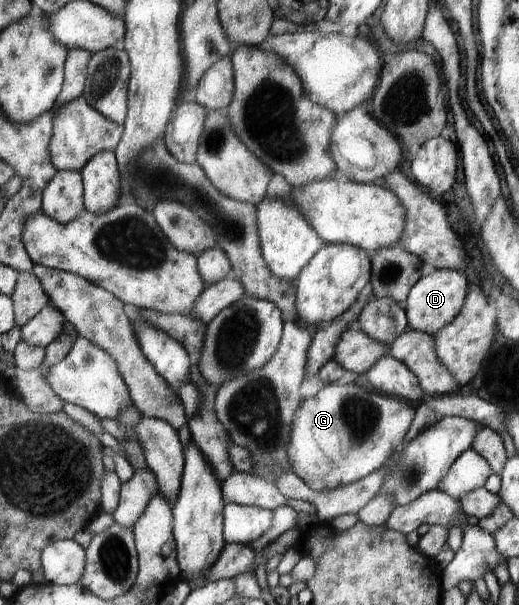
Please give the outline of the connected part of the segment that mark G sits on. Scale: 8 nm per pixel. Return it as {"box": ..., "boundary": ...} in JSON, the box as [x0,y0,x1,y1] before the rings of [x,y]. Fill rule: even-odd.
{"box":[286,383,415,491],"boundary":[[[329,383],[313,397],[302,401],[294,413],[290,441],[286,448],[287,460],[291,470],[302,481],[316,491],[336,490],[339,487],[357,482],[374,470],[380,469],[389,457],[394,455],[398,445],[402,445],[410,423],[415,419],[412,405],[400,397],[388,394],[366,393],[364,384]]]}

